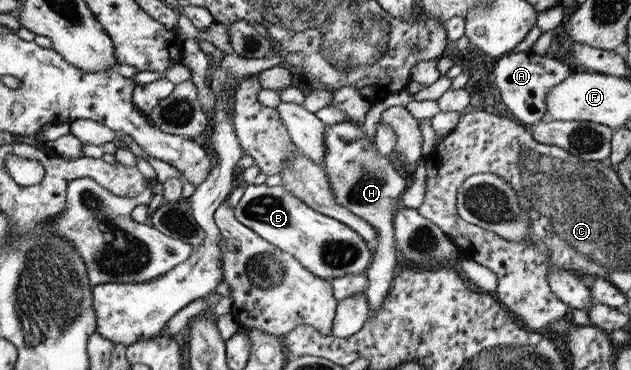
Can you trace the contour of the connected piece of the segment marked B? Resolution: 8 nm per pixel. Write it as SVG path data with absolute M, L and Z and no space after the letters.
M281 183L276 186L247 184L232 211L233 217L241 225L277 249L289 253L309 273L322 280L361 274L371 262L373 251L368 249L367 243L353 229L311 209Z

